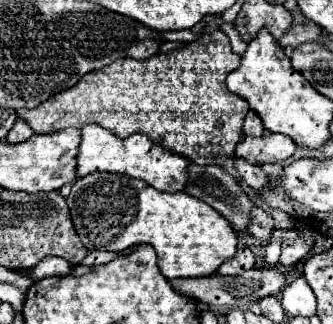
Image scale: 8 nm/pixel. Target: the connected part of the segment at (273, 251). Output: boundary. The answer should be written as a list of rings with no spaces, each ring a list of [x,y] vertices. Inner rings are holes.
[[[276,240],[265,247],[265,261],[270,266],[275,266],[281,254],[281,244],[283,240]]]

